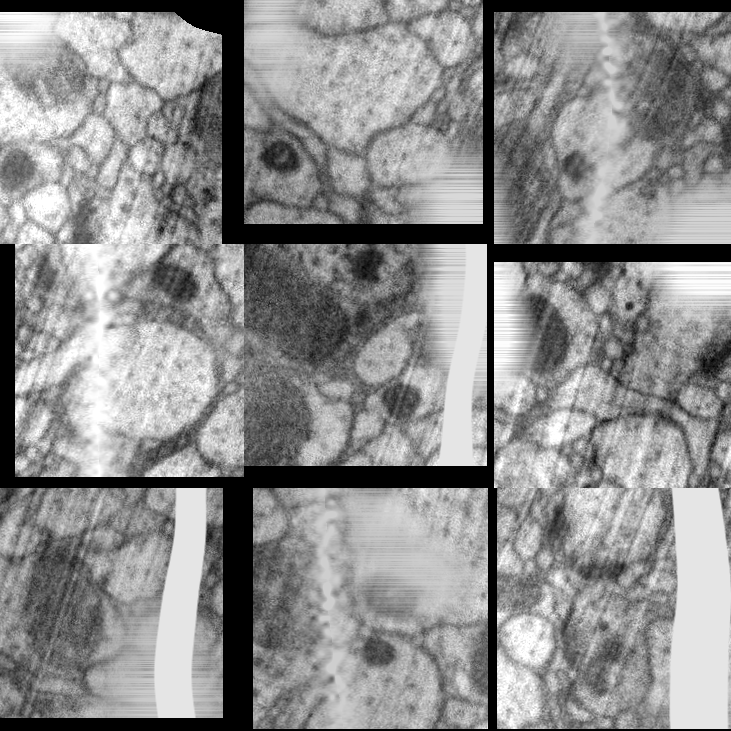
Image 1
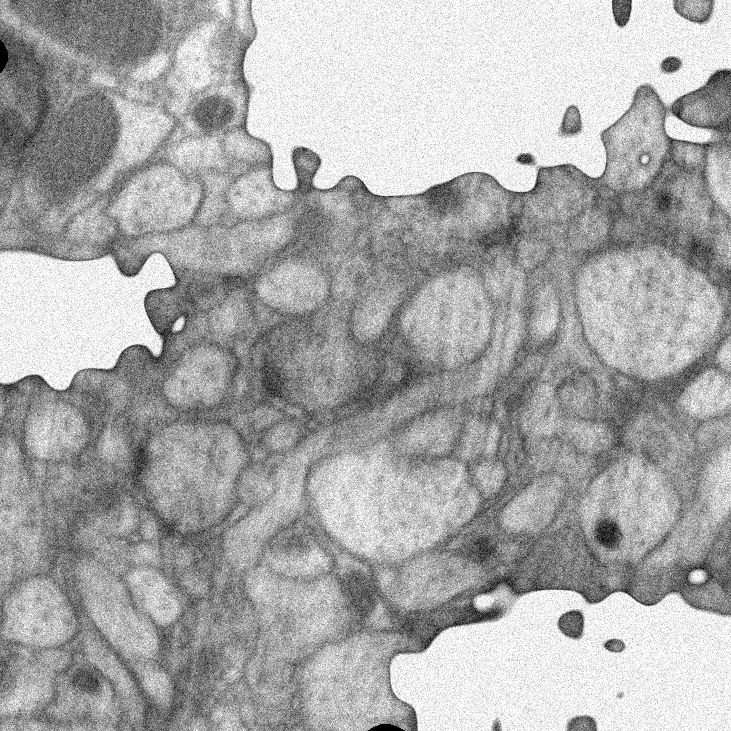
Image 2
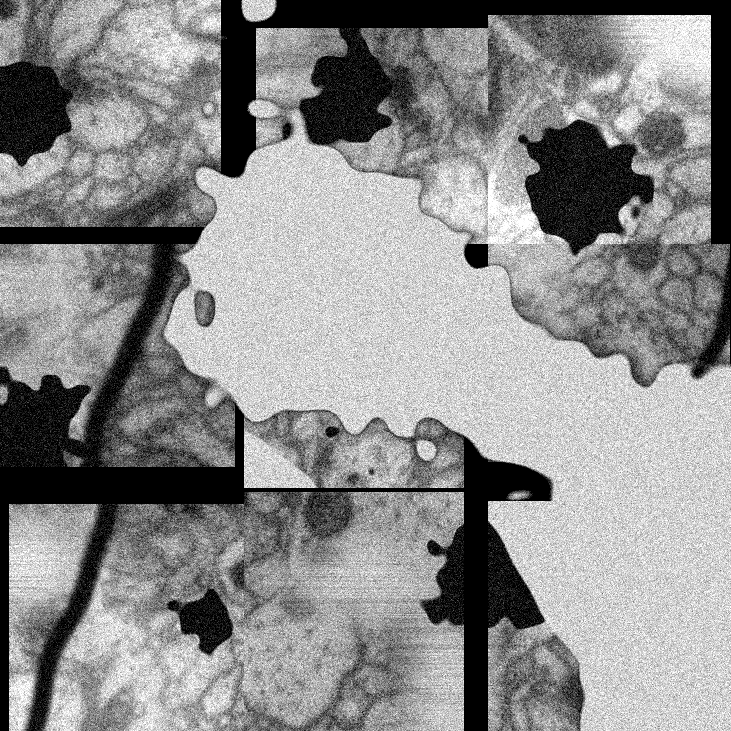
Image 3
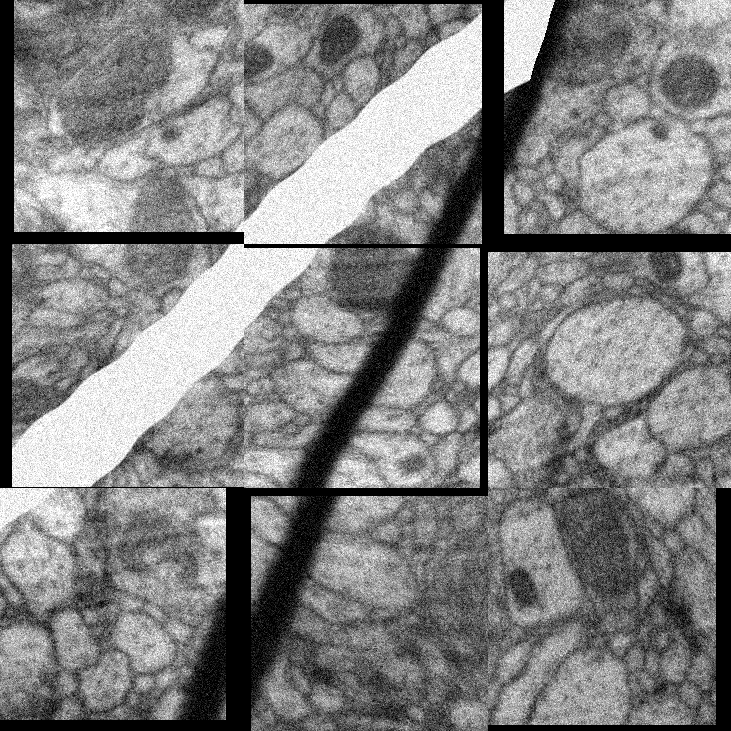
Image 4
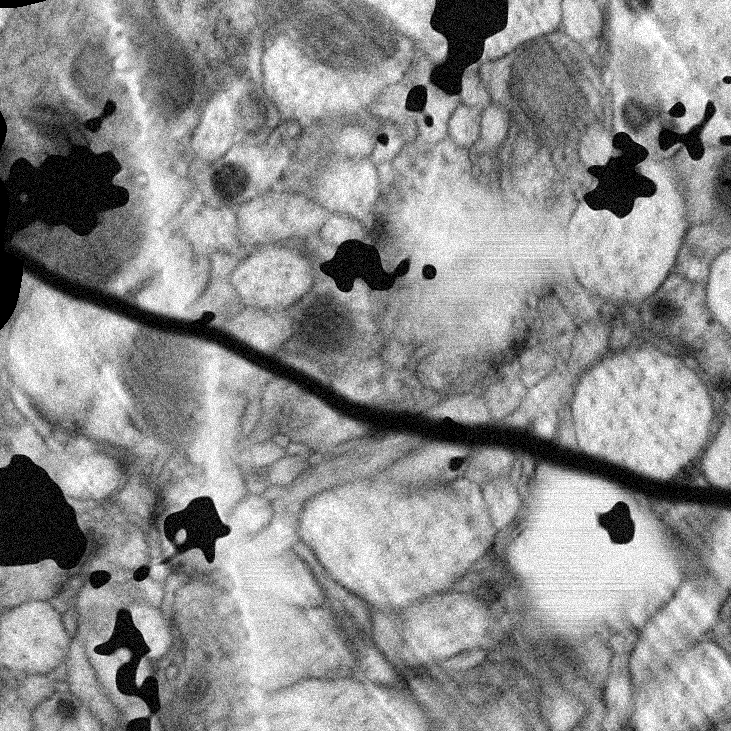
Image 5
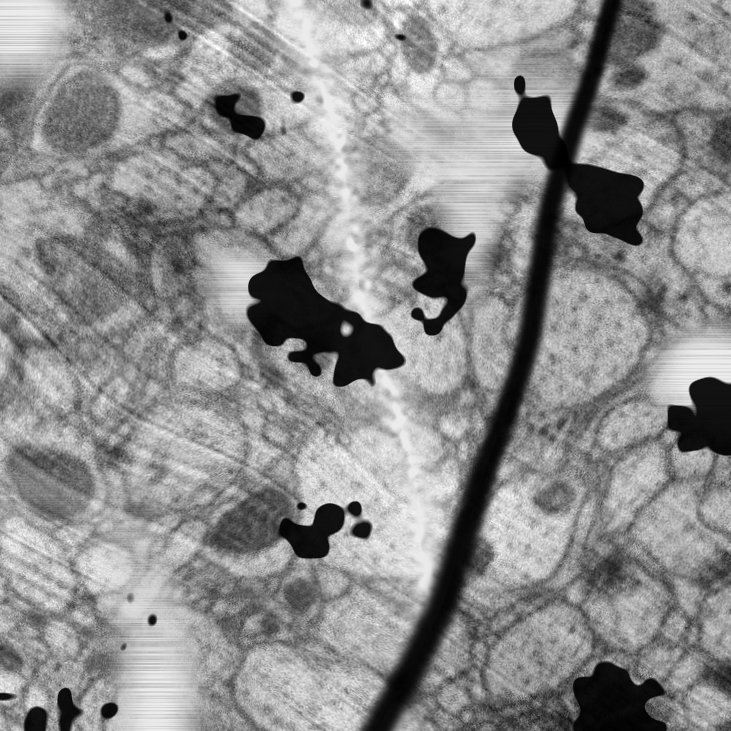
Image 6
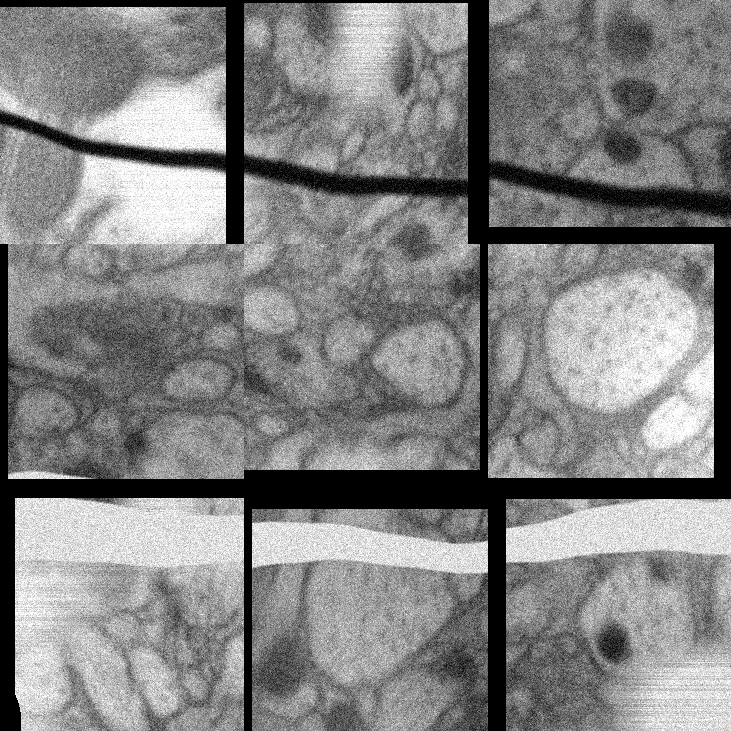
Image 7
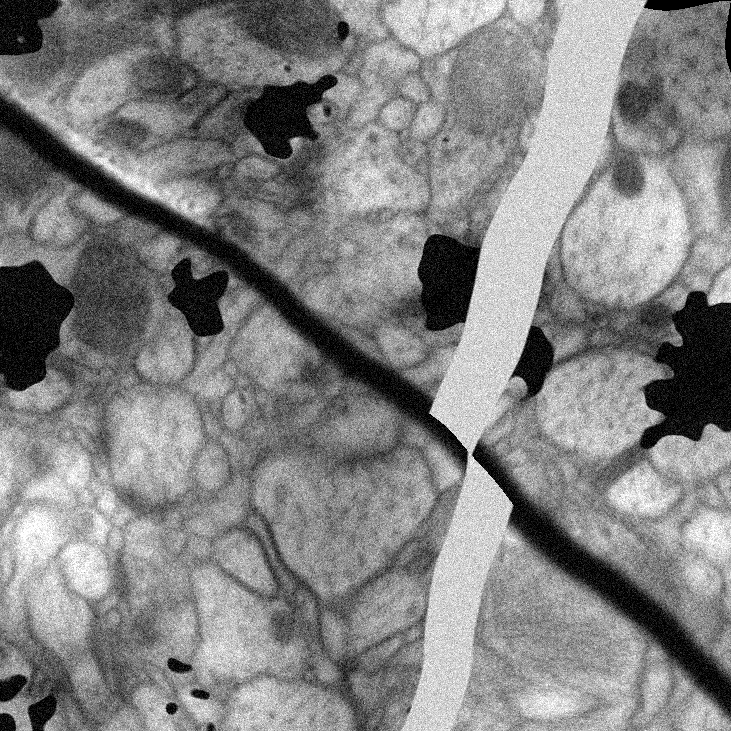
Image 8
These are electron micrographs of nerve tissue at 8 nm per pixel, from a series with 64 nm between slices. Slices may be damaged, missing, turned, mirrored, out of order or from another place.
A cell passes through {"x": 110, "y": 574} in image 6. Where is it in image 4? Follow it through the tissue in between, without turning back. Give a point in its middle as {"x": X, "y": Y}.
{"x": 60, "y": 511}

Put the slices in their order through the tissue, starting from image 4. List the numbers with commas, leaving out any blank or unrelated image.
4, 1, 8, 5, 2, 7, 3, 6

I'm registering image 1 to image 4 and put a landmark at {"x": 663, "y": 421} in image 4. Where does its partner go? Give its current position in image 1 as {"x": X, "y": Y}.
{"x": 215, "y": 449}

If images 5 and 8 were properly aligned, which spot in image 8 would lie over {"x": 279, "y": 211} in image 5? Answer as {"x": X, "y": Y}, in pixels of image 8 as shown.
{"x": 189, "y": 152}

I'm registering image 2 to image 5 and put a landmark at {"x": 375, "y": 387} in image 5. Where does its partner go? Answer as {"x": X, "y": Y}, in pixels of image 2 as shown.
{"x": 368, "y": 279}

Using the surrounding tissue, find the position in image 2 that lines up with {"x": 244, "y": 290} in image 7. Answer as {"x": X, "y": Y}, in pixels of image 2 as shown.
{"x": 271, "y": 261}

